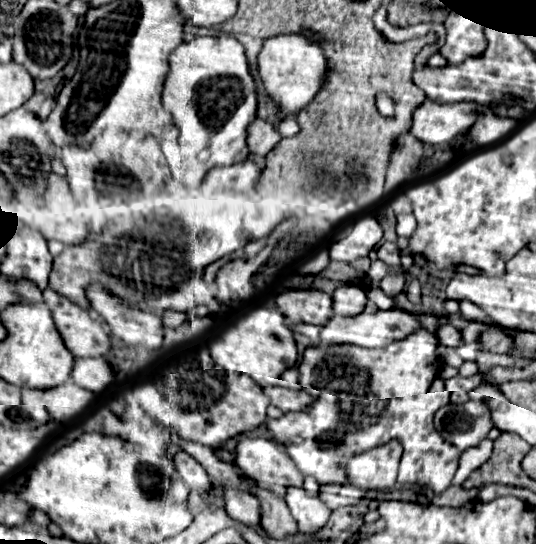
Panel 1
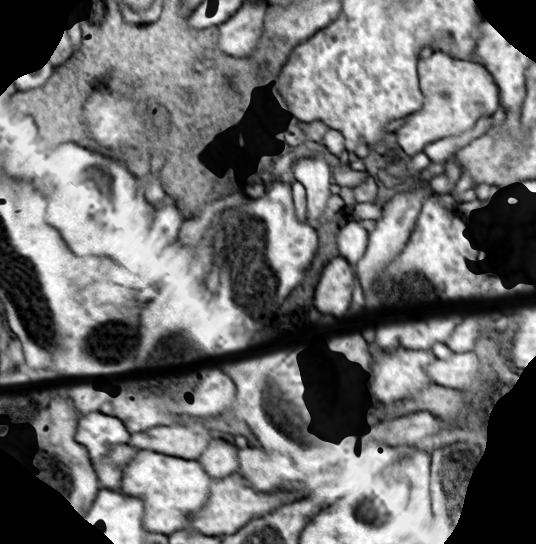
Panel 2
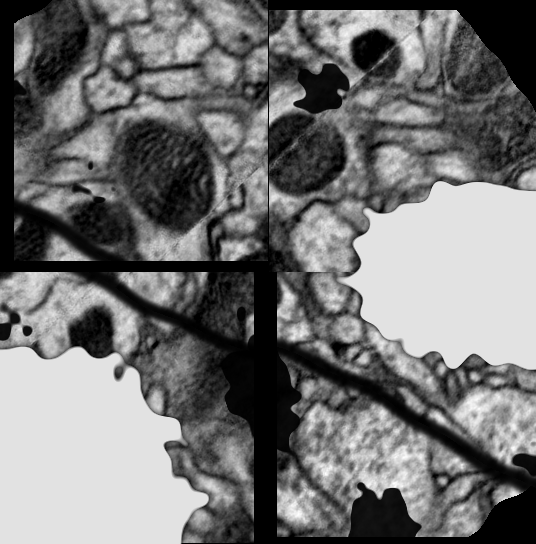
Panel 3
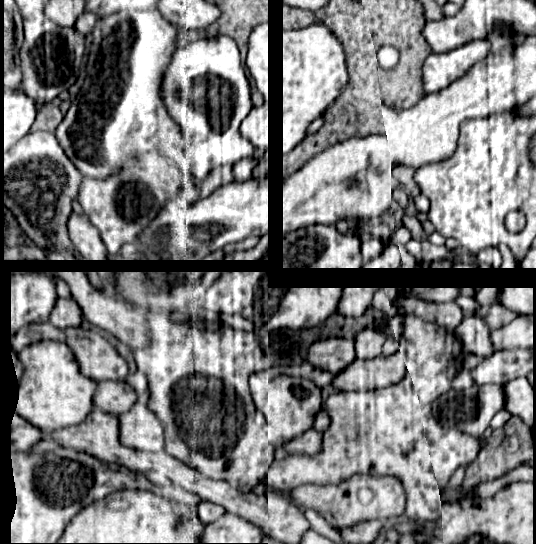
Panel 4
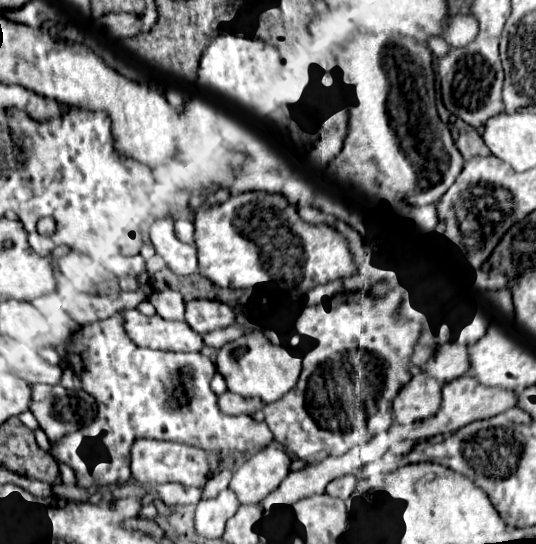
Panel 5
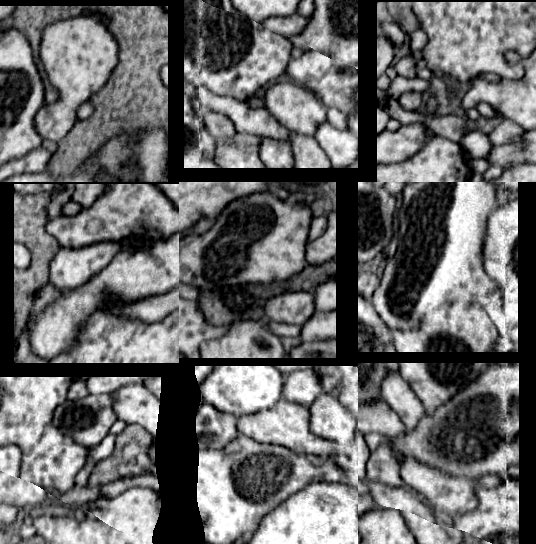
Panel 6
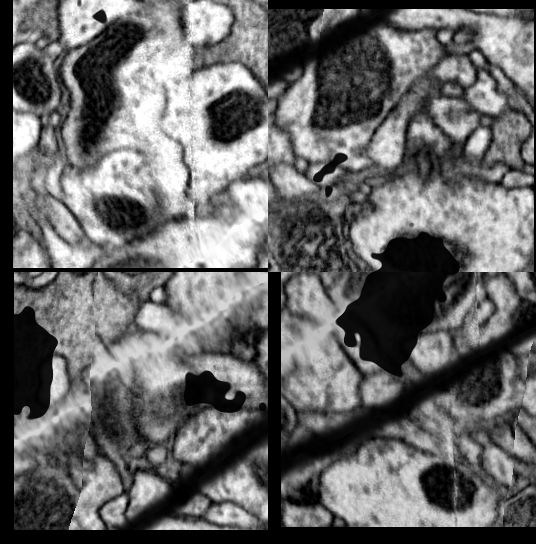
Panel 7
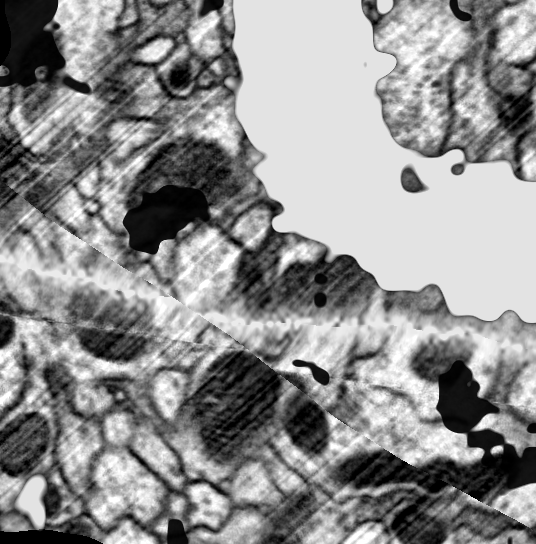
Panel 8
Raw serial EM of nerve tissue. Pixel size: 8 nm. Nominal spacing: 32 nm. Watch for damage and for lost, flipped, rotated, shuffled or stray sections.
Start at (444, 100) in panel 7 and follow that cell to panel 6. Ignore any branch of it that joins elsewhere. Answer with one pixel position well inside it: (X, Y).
(88, 421)

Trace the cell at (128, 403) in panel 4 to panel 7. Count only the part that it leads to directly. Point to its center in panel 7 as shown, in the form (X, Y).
(382, 392)

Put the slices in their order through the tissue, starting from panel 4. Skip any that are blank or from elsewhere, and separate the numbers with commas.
4, 5, 6, 1, 2, 8, 3, 7

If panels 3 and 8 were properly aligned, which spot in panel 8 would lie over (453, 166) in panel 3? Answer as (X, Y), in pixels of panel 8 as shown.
(74, 213)

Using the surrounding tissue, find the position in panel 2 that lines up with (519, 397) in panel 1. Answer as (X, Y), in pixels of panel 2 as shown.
(535, 167)

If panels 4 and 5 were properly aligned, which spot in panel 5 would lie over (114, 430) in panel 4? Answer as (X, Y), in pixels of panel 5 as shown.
(443, 401)

